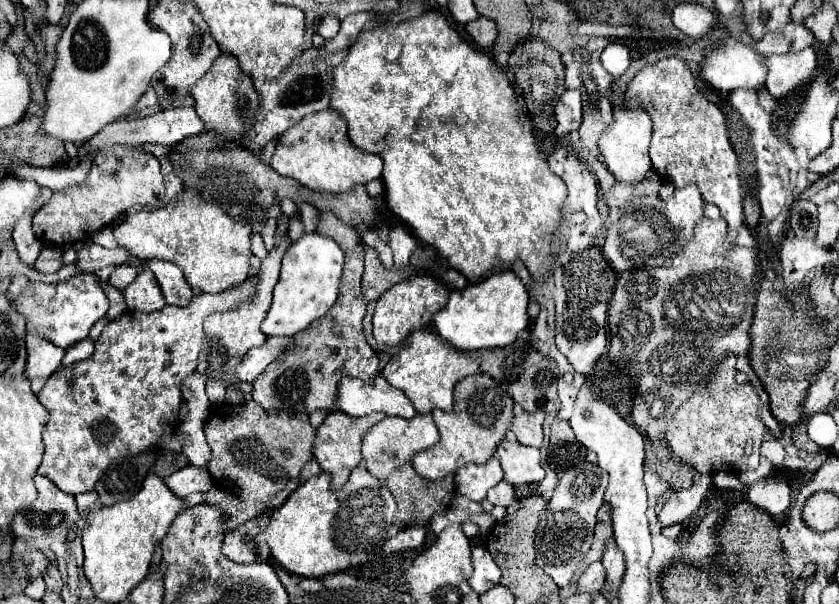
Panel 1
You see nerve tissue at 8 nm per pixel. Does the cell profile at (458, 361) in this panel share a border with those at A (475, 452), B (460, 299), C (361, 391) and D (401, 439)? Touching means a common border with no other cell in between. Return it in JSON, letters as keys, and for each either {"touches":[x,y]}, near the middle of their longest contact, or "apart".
{"A":{"touches":[452,394]},"B":{"touches":[438,334]},"C":{"touches":[400,390]},"D":{"touches":[423,414]}}

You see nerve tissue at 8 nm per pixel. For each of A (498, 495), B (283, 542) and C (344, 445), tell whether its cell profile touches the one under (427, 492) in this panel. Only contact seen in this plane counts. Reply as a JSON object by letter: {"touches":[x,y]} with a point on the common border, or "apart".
{"A":"apart","B":{"touches":[394,500]},"C":"apart"}

